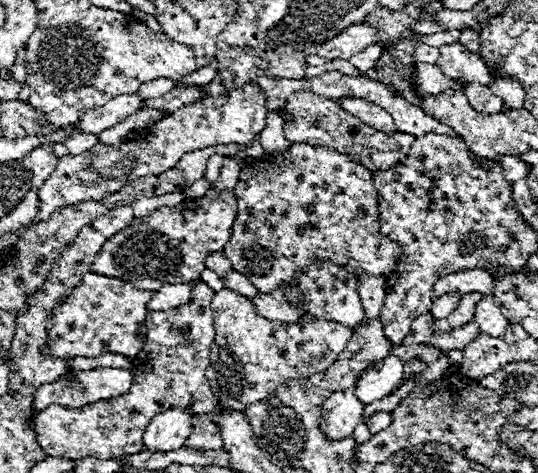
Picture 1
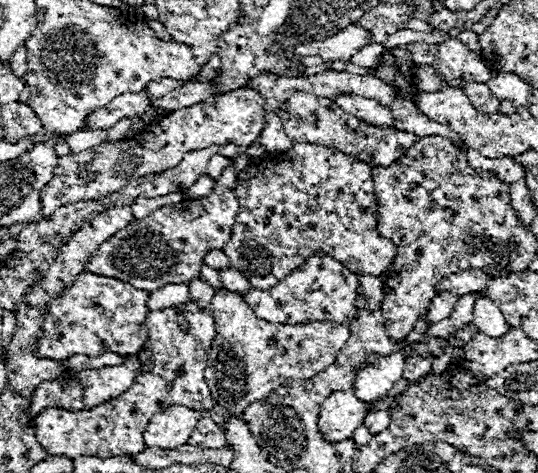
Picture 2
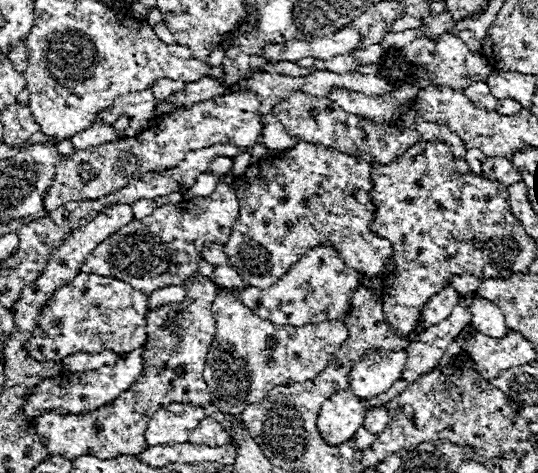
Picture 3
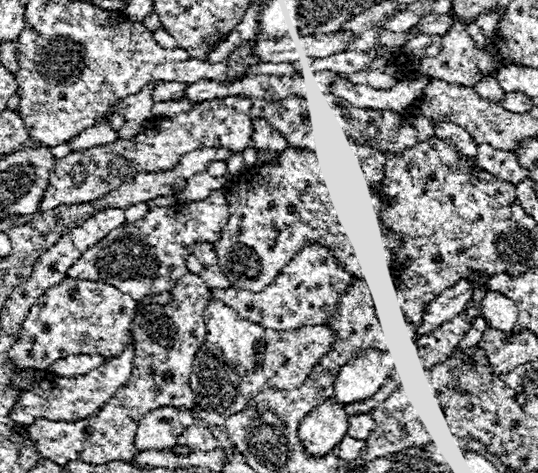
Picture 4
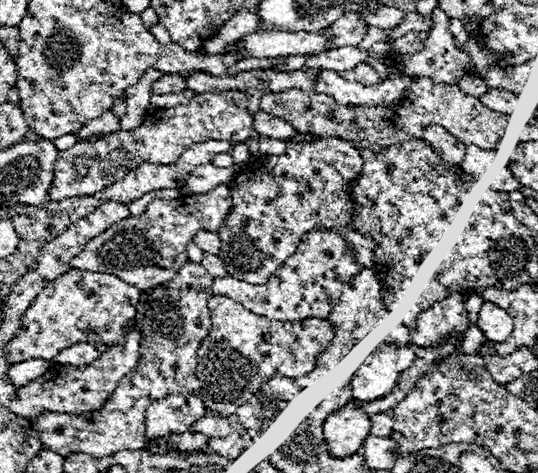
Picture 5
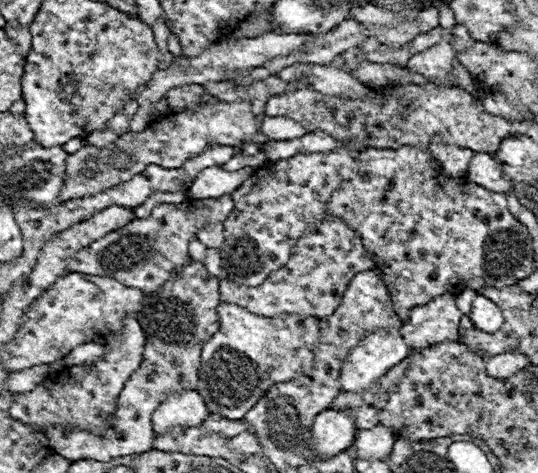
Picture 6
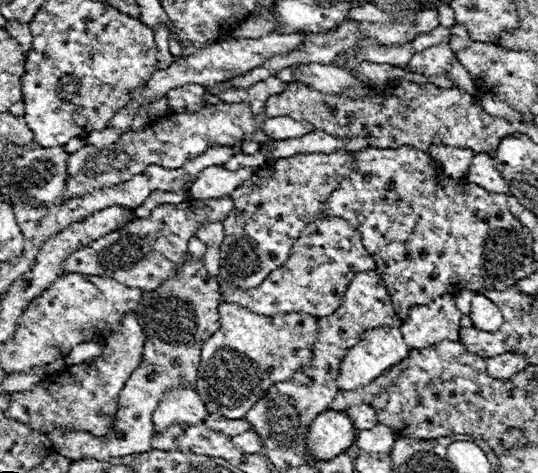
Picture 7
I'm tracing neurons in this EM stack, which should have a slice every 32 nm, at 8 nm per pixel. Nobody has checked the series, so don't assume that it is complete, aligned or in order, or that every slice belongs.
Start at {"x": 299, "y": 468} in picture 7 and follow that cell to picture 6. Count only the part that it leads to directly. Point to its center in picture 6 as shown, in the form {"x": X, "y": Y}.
{"x": 283, "y": 420}

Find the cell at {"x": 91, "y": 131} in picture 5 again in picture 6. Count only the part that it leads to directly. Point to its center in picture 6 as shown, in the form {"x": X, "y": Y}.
{"x": 121, "y": 122}

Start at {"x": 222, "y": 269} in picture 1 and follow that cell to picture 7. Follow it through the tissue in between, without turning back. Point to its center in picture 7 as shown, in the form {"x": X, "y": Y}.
{"x": 209, "y": 232}

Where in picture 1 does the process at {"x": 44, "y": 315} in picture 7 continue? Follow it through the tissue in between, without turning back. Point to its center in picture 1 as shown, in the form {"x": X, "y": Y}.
{"x": 104, "y": 314}

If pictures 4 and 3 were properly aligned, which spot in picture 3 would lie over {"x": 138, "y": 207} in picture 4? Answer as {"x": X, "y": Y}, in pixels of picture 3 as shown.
{"x": 146, "y": 203}

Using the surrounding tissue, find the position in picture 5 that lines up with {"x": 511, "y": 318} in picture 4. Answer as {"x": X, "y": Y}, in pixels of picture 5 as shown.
{"x": 507, "y": 330}

